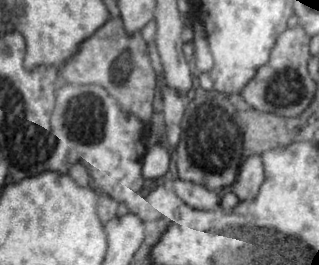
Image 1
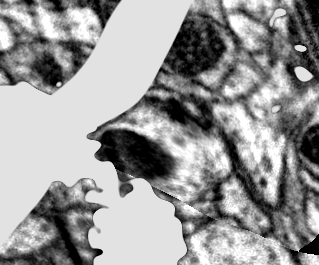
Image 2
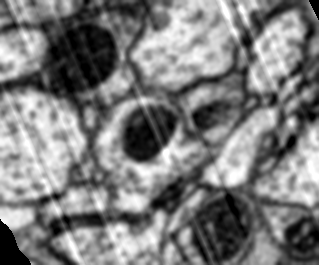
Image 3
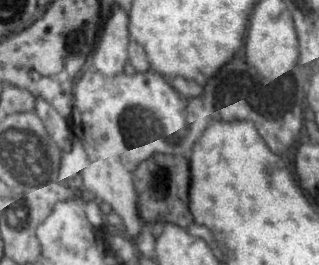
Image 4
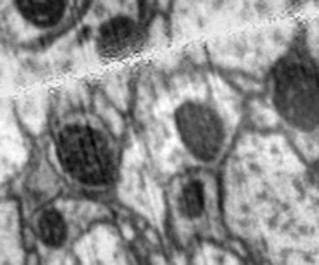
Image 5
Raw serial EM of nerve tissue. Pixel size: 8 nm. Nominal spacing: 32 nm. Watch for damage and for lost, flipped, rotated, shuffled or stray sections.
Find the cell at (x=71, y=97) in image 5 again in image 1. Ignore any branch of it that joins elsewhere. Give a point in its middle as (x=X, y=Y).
(x=202, y=198)

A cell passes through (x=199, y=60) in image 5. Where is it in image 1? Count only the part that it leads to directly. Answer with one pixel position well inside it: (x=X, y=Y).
(x=106, y=208)

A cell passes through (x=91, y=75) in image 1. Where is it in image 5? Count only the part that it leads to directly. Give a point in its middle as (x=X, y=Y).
(x=194, y=199)

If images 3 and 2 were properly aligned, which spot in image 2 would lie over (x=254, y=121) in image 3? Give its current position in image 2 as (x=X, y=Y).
(x=37, y=25)

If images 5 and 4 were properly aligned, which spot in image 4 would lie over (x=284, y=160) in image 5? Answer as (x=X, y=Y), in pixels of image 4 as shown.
(x=251, y=149)

